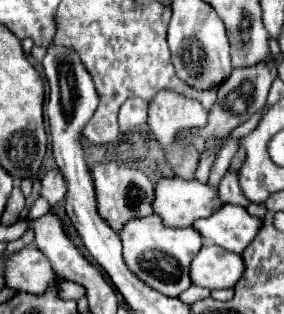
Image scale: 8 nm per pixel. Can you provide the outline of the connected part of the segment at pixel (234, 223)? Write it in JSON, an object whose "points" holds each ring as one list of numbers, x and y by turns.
{"points":[[224,204,224,208,220,208,214,216,198,220,194,228,212,244,218,244,228,252,242,254,260,232,262,220,250,216,242,206]]}

